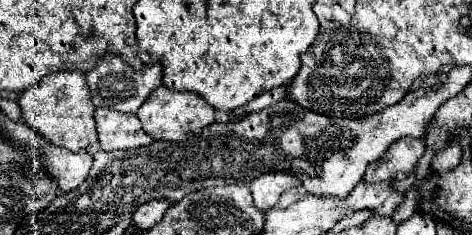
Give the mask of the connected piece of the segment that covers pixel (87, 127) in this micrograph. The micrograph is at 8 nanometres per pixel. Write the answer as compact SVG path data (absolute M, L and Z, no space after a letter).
M56 72L34 84L20 98L20 110L28 124L42 134L48 142L56 146L64 146L68 150L84 150L94 146L96 140L96 124L92 120L94 104L90 100L88 84L84 72Z

